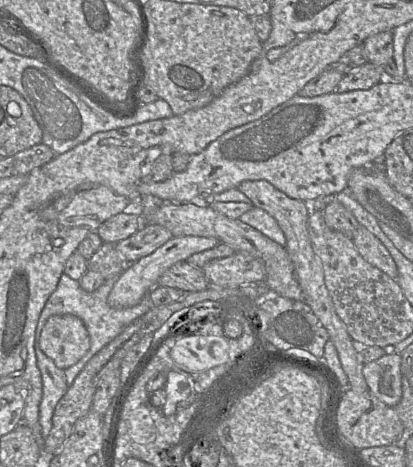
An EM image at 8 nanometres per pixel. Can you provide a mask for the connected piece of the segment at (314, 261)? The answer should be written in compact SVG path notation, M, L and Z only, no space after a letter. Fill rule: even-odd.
M265 180L243 181L237 188L244 193L253 206L266 211L282 229L286 238L286 250L294 265L296 279L301 287L304 302L310 306L314 314L329 333L334 343L344 372L349 380L349 387L358 393L369 391L363 376L363 362L357 352L357 344L348 333L345 323L337 315L329 291L324 282L323 266L320 258L315 254L308 233L309 205L301 200L288 197Z

